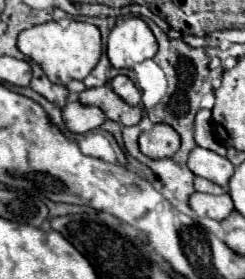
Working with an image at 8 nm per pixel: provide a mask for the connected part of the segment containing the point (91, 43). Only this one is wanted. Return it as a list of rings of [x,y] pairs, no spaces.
[[[44,22],[28,30],[22,30],[18,36],[18,48],[24,56],[32,58],[52,82],[68,84],[70,80],[84,80],[98,64],[102,54],[102,38],[98,26],[88,22]]]

